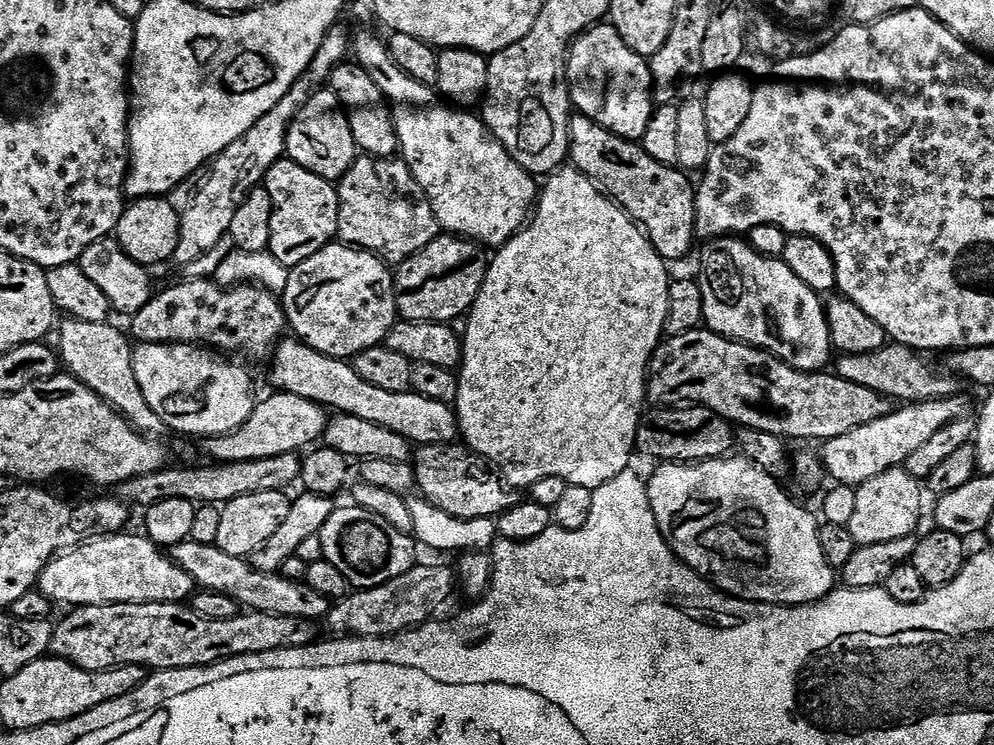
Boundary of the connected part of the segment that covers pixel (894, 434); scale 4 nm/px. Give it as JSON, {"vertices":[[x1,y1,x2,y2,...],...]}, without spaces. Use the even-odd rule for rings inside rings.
{"vertices":[[958,395,945,400,904,404,882,418,874,418,874,422,866,422,866,426,858,426,858,430,850,430,847,434,838,434,838,438,823,441,825,473,831,479,833,476,836,484,859,486,870,482,870,478,878,478,878,474,886,474,886,470,903,466,910,454,915,454,933,434,938,434,938,430,969,415,964,399,963,395]]}

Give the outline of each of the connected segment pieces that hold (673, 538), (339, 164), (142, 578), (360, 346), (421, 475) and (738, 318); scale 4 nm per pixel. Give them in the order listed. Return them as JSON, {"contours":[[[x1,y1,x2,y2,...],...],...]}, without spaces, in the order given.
{"contours":[[[729,454,719,460,698,460,695,464,682,464,679,462,664,462,652,477,647,477,648,497,650,506,654,510,654,518,658,522,660,532,664,535,664,541,670,545,672,551,682,563,690,570,694,570,714,588,727,592,729,596,737,596,740,600,753,600,756,604,782,604,791,606,793,604,813,604,829,596,837,587,837,573,826,562,826,554,822,554,822,542,818,542,818,520,811,516,800,504,795,504,790,497,784,493,785,485,774,479,766,470,758,470,754,462,745,460,743,455]],[[316,91,308,100,302,115,288,128,287,159,310,170,310,174,318,174,318,178,338,182,350,170,357,155,347,111,342,110,335,91]],[[144,534,128,535,96,536,89,544,77,543,71,550,57,555,42,570,38,590,57,605,72,604,68,606,76,608,84,608,87,604,178,604,187,601,197,591,190,574,173,562,171,555,159,544]],[[343,242,327,244,314,258,306,258,306,262,291,269,282,303,287,327,291,331,293,328,296,331,293,333,314,350,333,356,335,360,348,360,362,350,381,347,387,341,388,331,398,322,393,269,372,252]],[[460,442,417,447,414,467,415,487,419,495,438,506,438,510,446,510,446,514,454,518,497,518,522,500,521,493,510,490,509,485,489,467,483,456,476,455,471,448]],[[732,234,709,239,705,244,708,245,704,248,704,280,701,279,699,285,704,295,704,324,708,331,725,336,727,340,770,352,799,372,822,372,833,363,834,347,828,329,825,301,810,290,810,286,806,286,806,282,802,282,790,266,786,266,784,259,764,256,747,239]]]}

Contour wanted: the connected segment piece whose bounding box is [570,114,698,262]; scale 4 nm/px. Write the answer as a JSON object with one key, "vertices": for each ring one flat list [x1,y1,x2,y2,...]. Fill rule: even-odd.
{"vertices":[[576,114,572,118,570,164,589,176,644,229,664,261,682,259,698,240,696,188,688,181,691,179,679,167,654,162,639,143,615,136,590,118]]}

